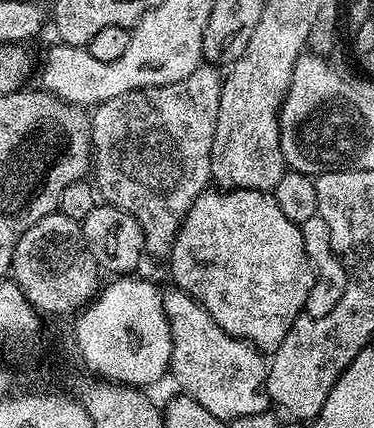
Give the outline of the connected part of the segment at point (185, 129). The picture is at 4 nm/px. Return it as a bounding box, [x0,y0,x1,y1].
[90,63,224,258]

